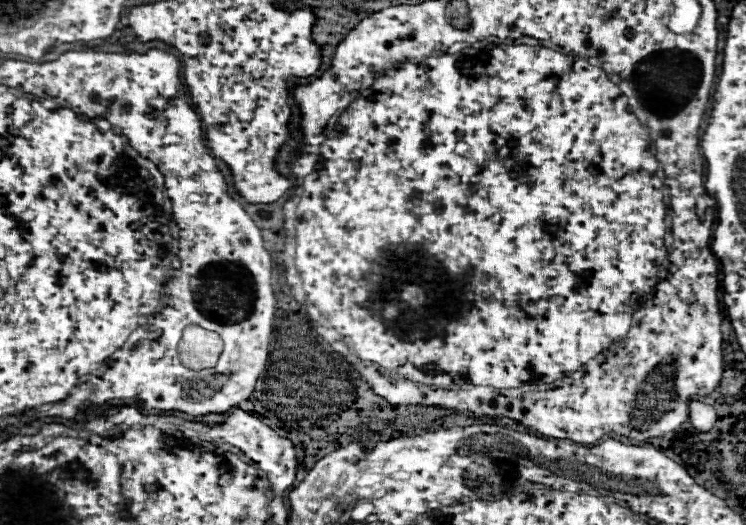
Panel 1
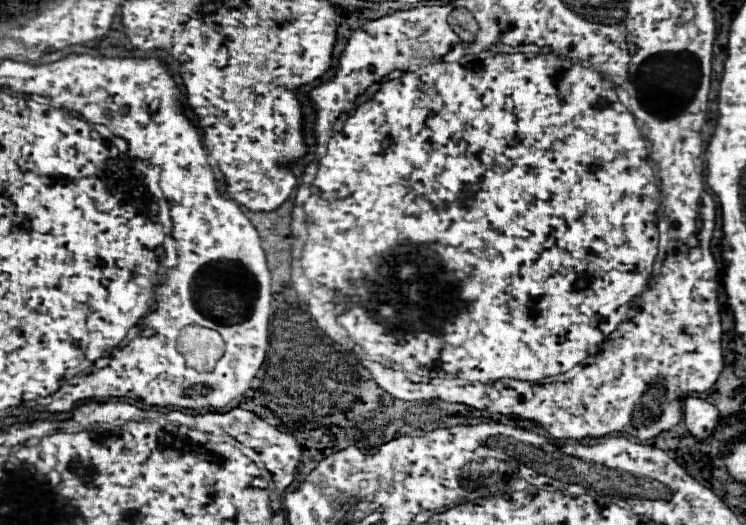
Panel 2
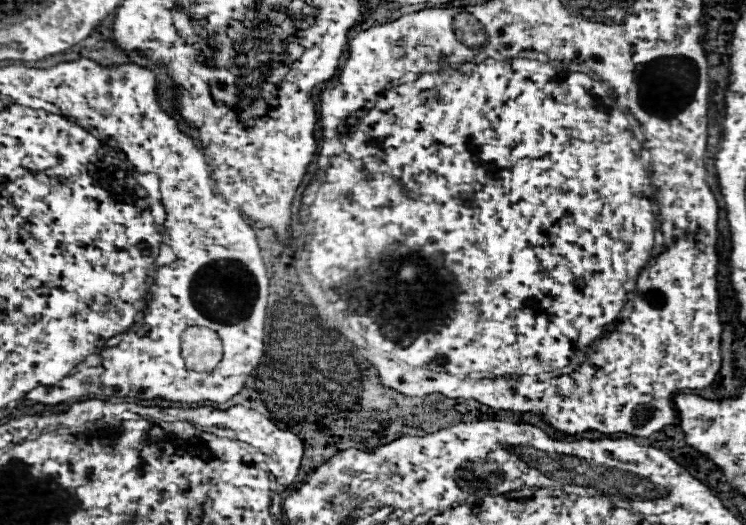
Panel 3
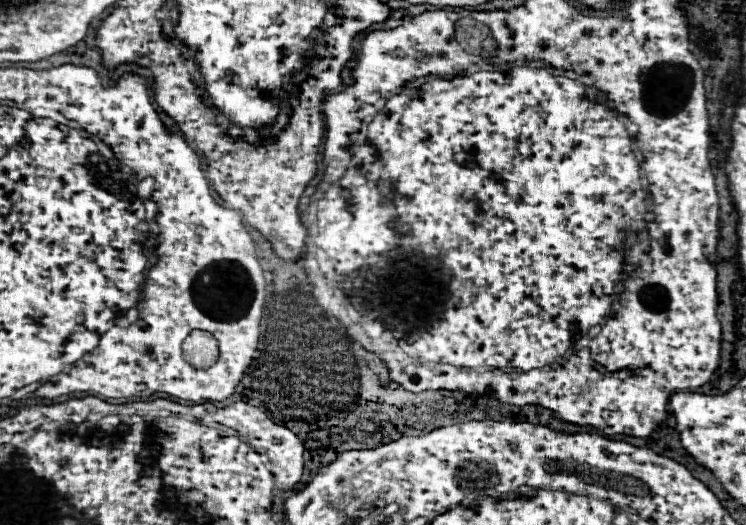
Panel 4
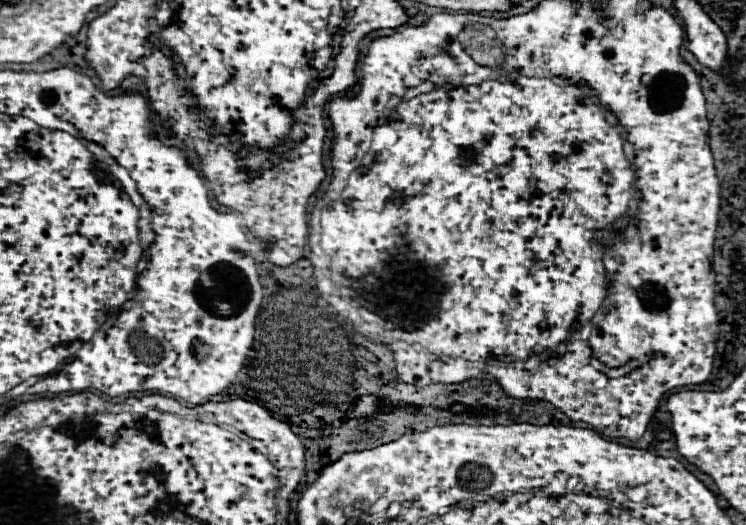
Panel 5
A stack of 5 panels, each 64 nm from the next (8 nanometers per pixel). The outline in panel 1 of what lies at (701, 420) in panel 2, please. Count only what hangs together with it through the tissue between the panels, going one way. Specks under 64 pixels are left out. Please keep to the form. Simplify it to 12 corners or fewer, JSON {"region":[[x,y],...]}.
{"region":[[690,402],[690,422],[708,432],[717,420],[713,406]]}

